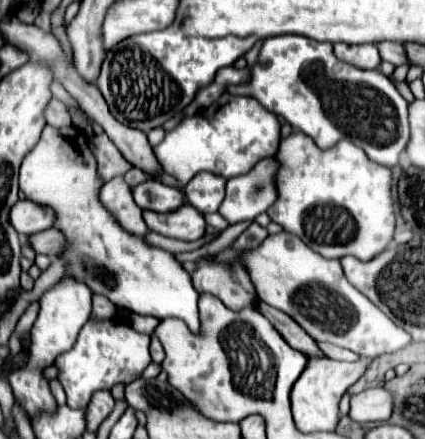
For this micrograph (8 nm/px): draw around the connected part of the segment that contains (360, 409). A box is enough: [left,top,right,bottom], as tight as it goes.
[350,388,394,422]

